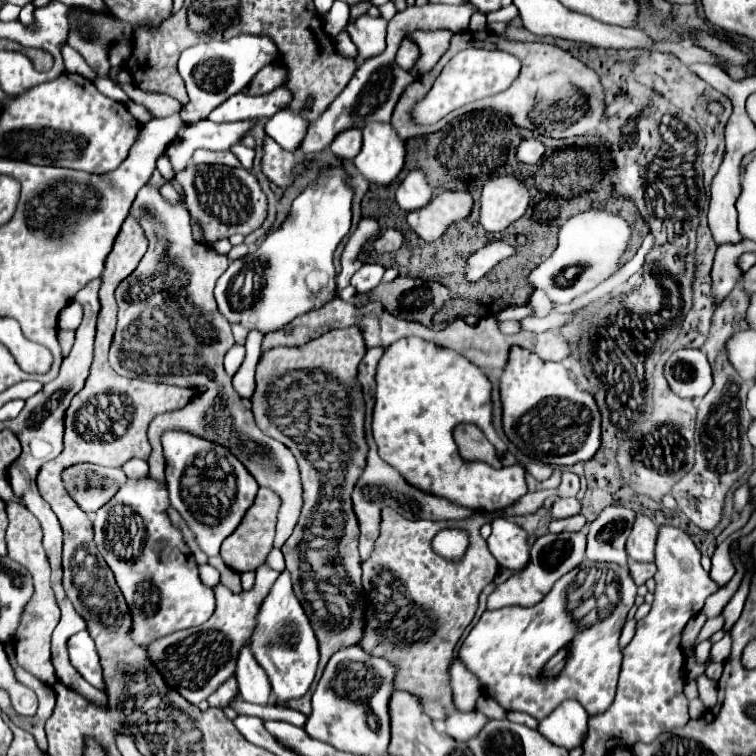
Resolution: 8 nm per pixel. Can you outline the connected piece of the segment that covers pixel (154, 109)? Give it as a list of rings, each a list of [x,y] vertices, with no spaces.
[[[126,84],[122,86],[124,92],[128,94],[130,100],[138,102],[138,104],[144,104],[152,114],[154,118],[164,118],[164,116],[172,116],[176,112],[180,112],[182,104],[166,94],[154,94],[154,92],[142,92],[138,86],[134,84]]]

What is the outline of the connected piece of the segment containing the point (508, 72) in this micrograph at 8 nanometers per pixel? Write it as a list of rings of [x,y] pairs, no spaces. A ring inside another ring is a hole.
[[[466,48],[466,50],[458,52],[444,66],[444,70],[436,78],[430,92],[414,104],[410,116],[412,116],[414,124],[430,126],[430,124],[442,120],[452,110],[458,110],[474,100],[482,100],[482,98],[488,98],[488,96],[494,96],[494,94],[506,90],[514,82],[514,78],[518,76],[518,72],[520,72],[520,60],[514,58],[510,52]]]

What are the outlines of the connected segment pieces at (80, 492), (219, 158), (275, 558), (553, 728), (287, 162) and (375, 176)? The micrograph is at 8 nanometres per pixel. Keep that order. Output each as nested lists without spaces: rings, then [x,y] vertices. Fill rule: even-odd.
[[[80,462],[62,470],[62,484],[84,512],[96,512],[126,484],[126,474],[122,468]],[[114,476],[118,476],[118,486],[114,486]]]
[[[196,150],[192,156],[194,164],[224,164],[224,166],[240,166],[238,158],[228,152],[212,152],[212,150]]]
[[[274,548],[274,550],[268,554],[266,564],[268,564],[272,570],[278,570],[278,572],[282,572],[282,570],[284,570],[284,558],[282,558],[280,548]]]
[[[564,700],[550,716],[546,716],[538,732],[546,736],[550,742],[572,750],[580,746],[588,732],[588,714],[576,700]]]
[[[270,136],[264,138],[264,146],[262,146],[264,154],[260,160],[262,172],[276,182],[280,188],[286,188],[290,184],[290,170],[296,164],[296,156],[288,150],[284,150],[276,140],[272,140]]]
[[[366,124],[366,128],[362,130],[362,150],[360,154],[352,160],[354,166],[358,168],[358,172],[374,186],[390,186],[398,174],[402,172],[404,166],[404,140],[400,140],[396,136],[396,132],[392,130],[390,124]]]

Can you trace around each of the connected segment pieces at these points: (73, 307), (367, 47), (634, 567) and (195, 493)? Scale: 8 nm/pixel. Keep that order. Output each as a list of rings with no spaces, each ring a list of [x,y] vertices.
[[[70,302],[62,312],[60,312],[60,326],[68,330],[76,330],[82,320],[82,308],[76,302]]]
[[[366,14],[346,26],[352,42],[358,46],[360,62],[370,56],[380,56],[380,52],[386,50],[386,26],[388,22],[384,18],[370,18]]]
[[[628,562],[628,570],[636,582],[636,586],[644,584],[648,578],[652,578],[656,574],[656,564],[650,562],[650,564],[642,564],[642,562]]]
[[[166,432],[162,446],[172,508],[186,520],[198,546],[208,556],[218,556],[222,542],[240,526],[244,514],[254,504],[254,496],[258,494],[256,480],[226,448],[186,432]]]

